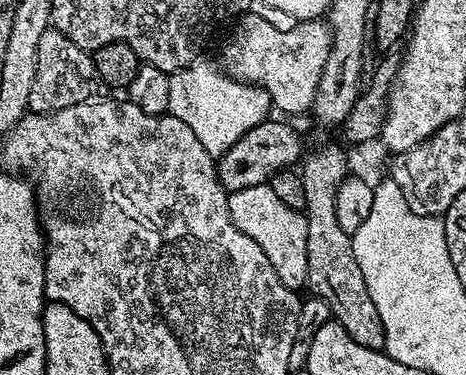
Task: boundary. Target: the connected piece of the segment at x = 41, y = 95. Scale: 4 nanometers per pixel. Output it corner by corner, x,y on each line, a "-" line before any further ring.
46,29
44,35
40,35
40,47
36,47
36,79
32,79
32,92
28,95
29,112
55,113
64,107
76,107
76,103
91,100
97,89
100,89
100,82
94,71
93,56
87,50
76,47
76,43
72,43
72,39
68,39
68,35
59,29

